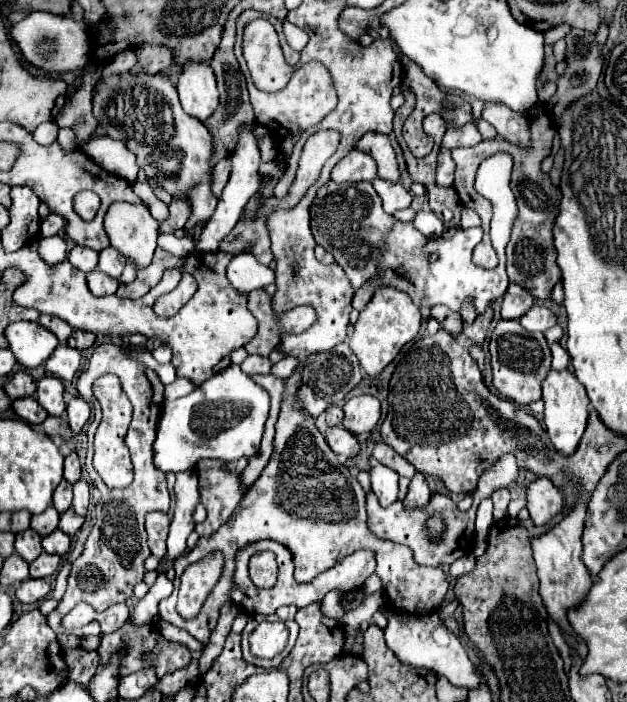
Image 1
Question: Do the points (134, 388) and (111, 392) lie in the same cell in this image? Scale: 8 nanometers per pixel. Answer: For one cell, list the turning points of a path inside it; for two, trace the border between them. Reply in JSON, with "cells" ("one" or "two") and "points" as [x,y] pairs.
{"cells":"two","points":[[95,398],[92,385],[97,378],[105,374],[114,374],[119,377],[127,398],[133,404],[133,419],[123,440],[131,453],[133,469]]}

